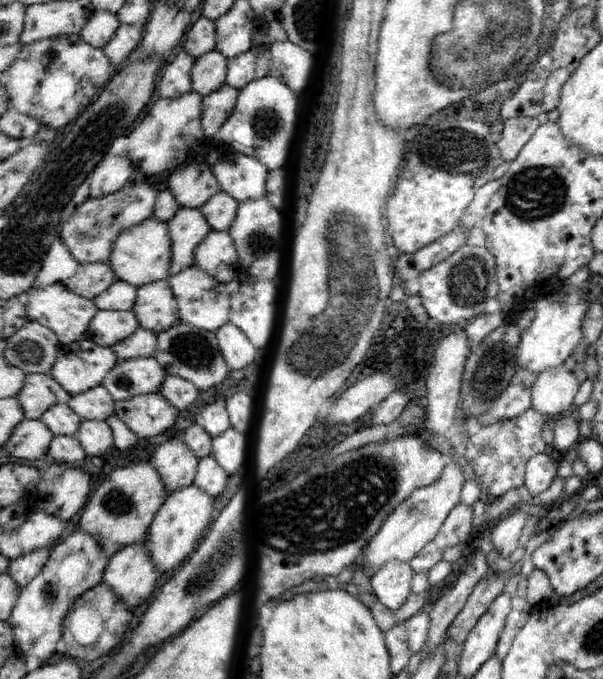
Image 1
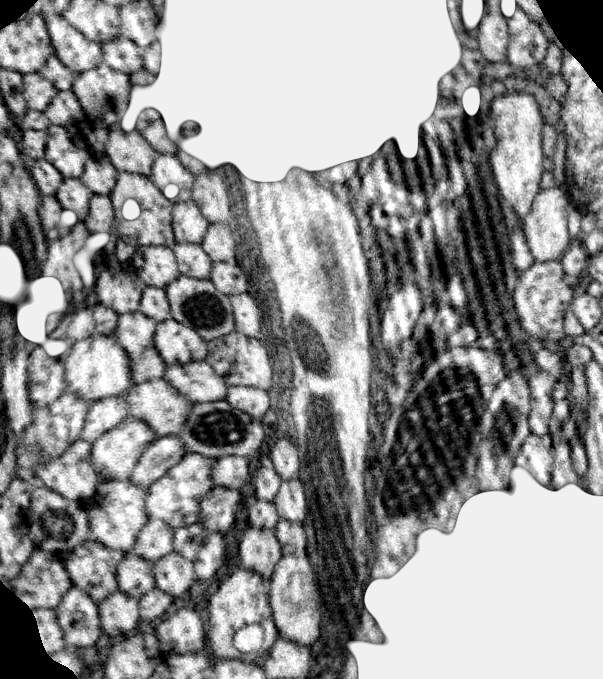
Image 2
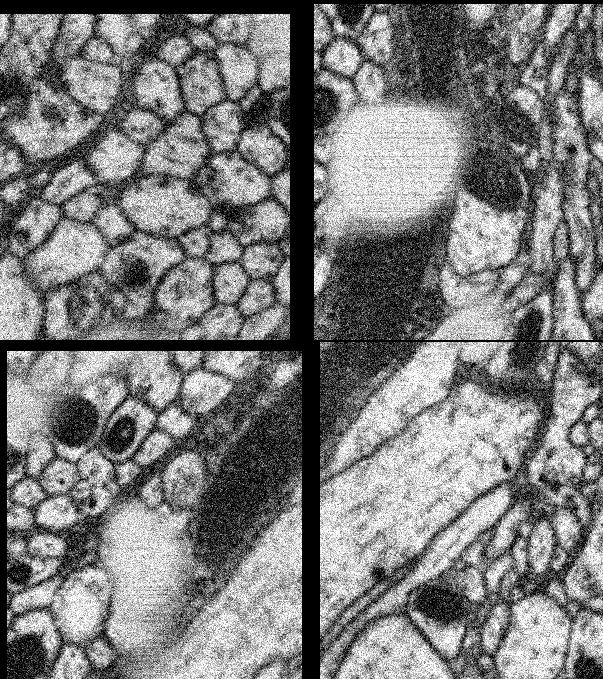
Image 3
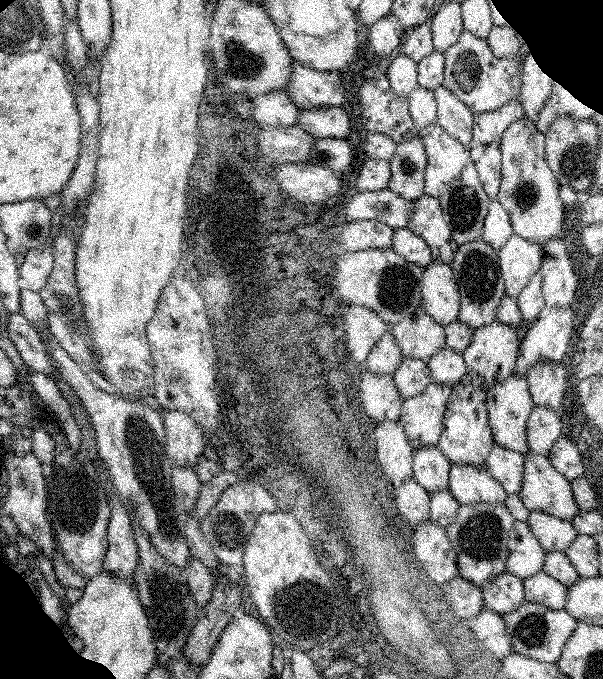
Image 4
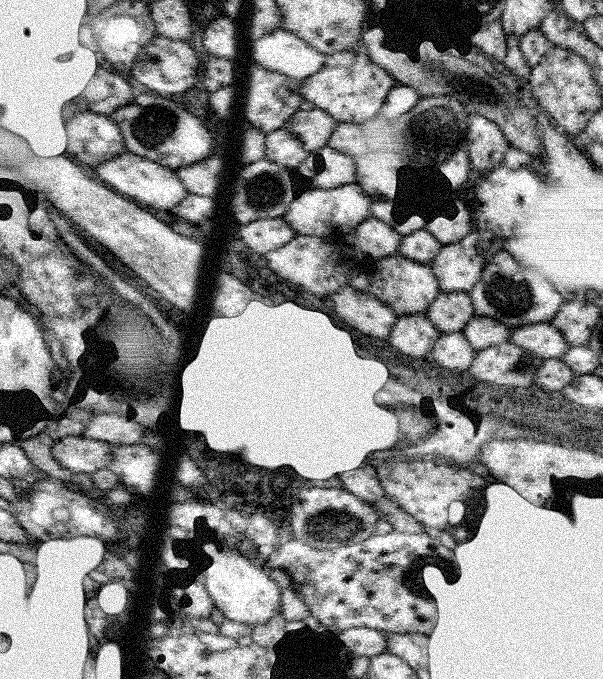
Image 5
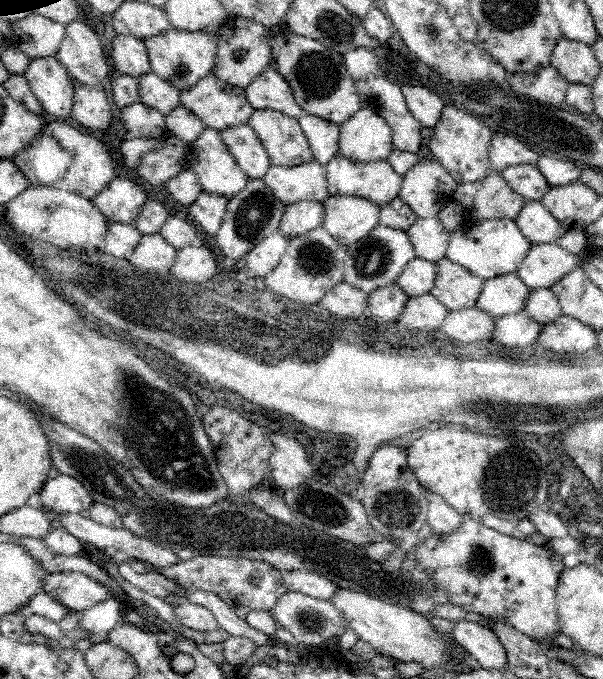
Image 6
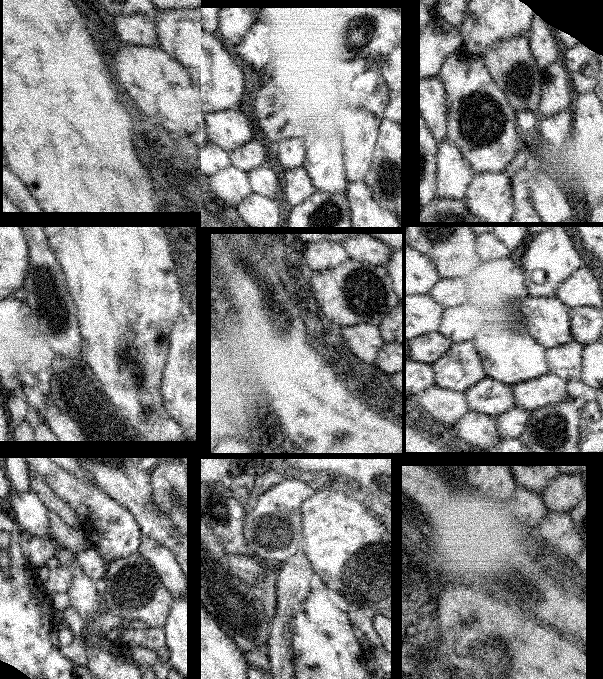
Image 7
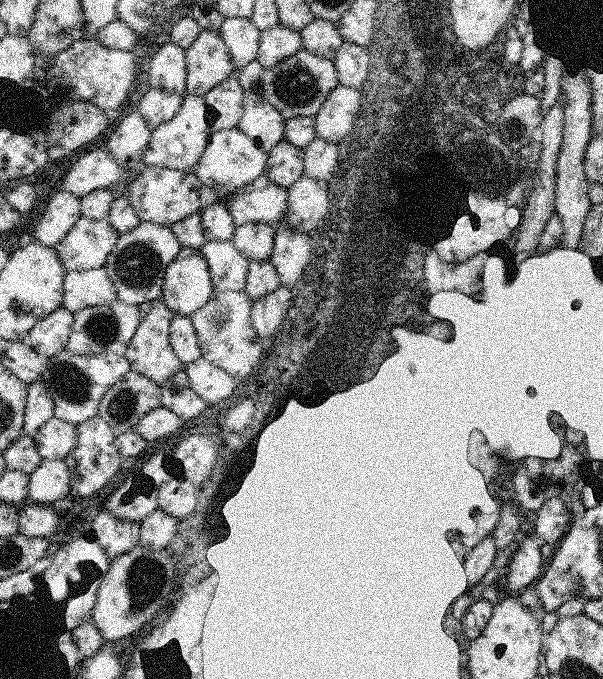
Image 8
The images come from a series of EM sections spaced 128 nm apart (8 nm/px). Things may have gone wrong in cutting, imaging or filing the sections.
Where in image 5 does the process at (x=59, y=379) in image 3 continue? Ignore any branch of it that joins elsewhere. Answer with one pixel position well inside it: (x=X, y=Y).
(x=350, y=92)

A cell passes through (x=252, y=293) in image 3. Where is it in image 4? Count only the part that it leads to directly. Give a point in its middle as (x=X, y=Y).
(x=383, y=357)

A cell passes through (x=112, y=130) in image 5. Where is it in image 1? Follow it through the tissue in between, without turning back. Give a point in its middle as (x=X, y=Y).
(x=129, y=571)

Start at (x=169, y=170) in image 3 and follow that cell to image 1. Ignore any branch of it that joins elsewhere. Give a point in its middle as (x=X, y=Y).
(x=217, y=107)

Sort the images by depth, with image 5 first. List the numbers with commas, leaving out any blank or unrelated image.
5, 1, 2, 6, 7, 4, 8, 3

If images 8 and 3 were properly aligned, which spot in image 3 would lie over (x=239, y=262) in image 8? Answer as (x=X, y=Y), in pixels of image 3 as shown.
(x=246, y=273)

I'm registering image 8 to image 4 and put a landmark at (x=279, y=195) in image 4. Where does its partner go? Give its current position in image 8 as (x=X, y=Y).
(x=224, y=455)

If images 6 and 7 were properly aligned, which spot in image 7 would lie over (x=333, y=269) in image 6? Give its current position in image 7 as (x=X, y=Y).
(x=374, y=313)

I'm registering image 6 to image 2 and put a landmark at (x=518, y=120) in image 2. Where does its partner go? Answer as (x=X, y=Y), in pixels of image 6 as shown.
(x=390, y=625)

